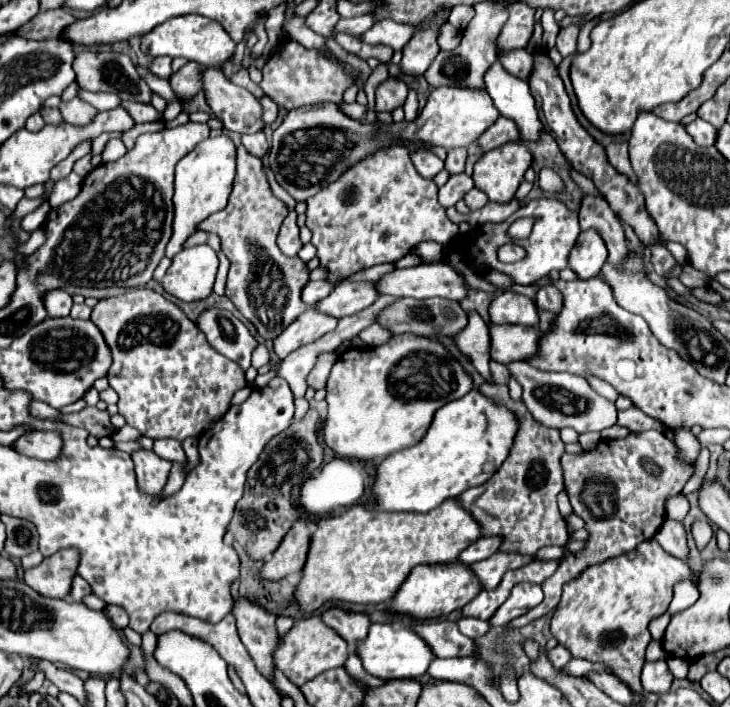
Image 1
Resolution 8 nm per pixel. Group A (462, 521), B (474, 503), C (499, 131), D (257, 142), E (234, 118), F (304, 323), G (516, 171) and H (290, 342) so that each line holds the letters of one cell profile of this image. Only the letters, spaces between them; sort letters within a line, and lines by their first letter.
A
B
C
D
E
F H
G

